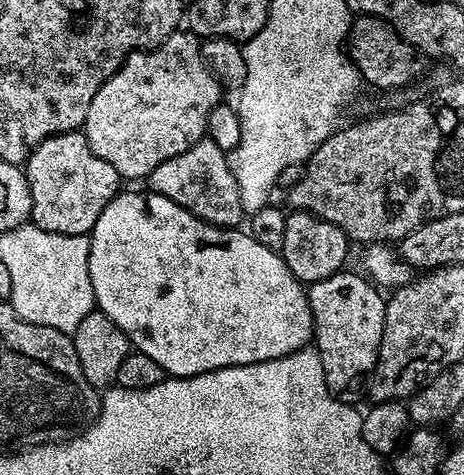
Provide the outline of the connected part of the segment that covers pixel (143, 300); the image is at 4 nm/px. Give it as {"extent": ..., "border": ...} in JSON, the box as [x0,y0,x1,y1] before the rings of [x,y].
{"extent":[89,190,313,378],"border":[[[152,190],[144,191],[122,191],[99,214],[99,222],[95,222],[89,236],[89,273],[96,307],[103,314],[107,314],[107,318],[111,318],[111,322],[115,322],[119,330],[127,334],[130,345],[136,351],[147,354],[147,358],[155,358],[155,362],[159,362],[164,372],[176,378],[198,376],[220,368],[234,368],[240,364],[258,364],[264,360],[283,358],[298,352],[313,340],[313,315],[306,285],[297,280],[295,274],[291,274],[291,270],[287,270],[281,255],[267,250],[267,246],[259,246],[259,242],[255,242],[255,238],[250,236],[248,231],[236,232],[233,226],[208,224],[206,220],[192,216],[183,206],[171,202],[171,198]]]}

